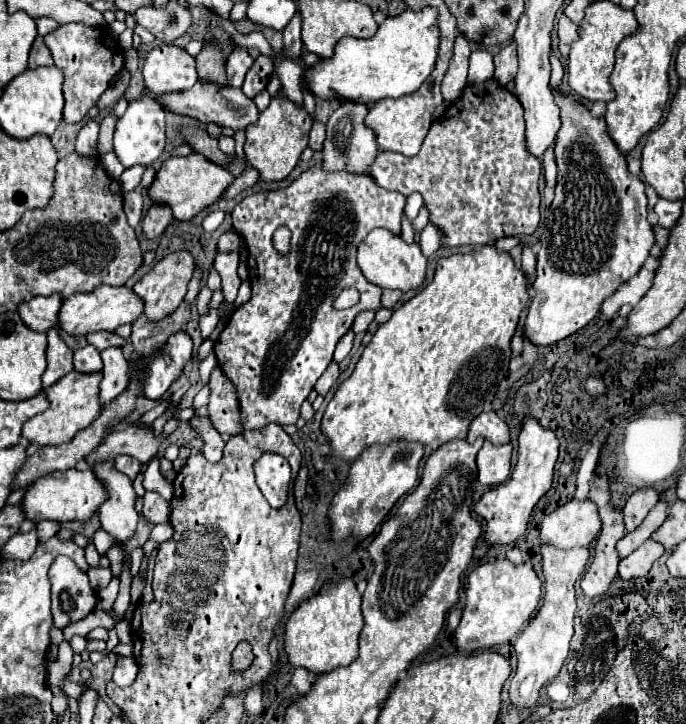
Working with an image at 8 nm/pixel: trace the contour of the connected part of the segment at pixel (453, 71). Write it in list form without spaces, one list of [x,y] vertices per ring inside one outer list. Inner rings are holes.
[[[463,36],[455,38],[453,46],[453,58],[449,62],[449,68],[441,80],[441,92],[447,102],[455,102],[461,98],[463,88],[467,86],[467,68],[469,68],[469,42]]]

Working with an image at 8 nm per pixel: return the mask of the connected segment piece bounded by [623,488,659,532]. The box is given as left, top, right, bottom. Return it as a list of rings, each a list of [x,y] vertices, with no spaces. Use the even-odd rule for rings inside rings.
[[[645,488],[645,490],[637,490],[625,504],[623,514],[625,514],[625,528],[627,532],[631,532],[633,528],[637,528],[643,518],[649,514],[649,510],[659,502],[659,494],[653,488]]]

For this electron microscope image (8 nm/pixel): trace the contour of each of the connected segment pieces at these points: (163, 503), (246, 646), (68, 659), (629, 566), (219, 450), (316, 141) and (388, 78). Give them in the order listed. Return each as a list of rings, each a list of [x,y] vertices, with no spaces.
[[[147,492],[145,494],[145,498],[143,498],[143,516],[149,522],[153,522],[153,524],[169,522],[169,514],[171,514],[171,508],[169,508],[167,500],[163,500],[155,492]]]
[[[241,642],[241,644],[233,650],[233,660],[231,660],[233,670],[235,670],[235,672],[243,672],[243,670],[247,670],[247,668],[251,666],[251,662],[253,662],[251,644],[249,644],[249,642]]]
[[[63,640],[59,644],[59,654],[53,662],[47,664],[47,686],[53,690],[53,688],[59,688],[65,680],[65,676],[69,674],[71,670],[71,664],[73,664],[73,650],[69,646],[67,640]]]
[[[655,540],[643,542],[635,552],[631,552],[627,558],[619,562],[619,578],[621,580],[633,580],[643,578],[649,574],[655,560],[663,556],[663,546],[659,546]]]
[[[193,418],[191,420],[191,426],[199,432],[199,436],[203,438],[205,446],[203,446],[203,456],[209,460],[209,462],[217,462],[223,454],[223,446],[225,442],[221,440],[219,432],[213,428],[211,420],[209,418]]]
[[[313,122],[313,128],[309,132],[309,148],[313,150],[321,150],[323,148],[323,140],[325,140],[325,124],[321,122]]]
[[[423,8],[419,12],[405,10],[399,16],[385,18],[379,24],[379,30],[375,36],[363,40],[363,38],[351,38],[345,36],[335,44],[333,56],[331,58],[321,58],[315,66],[309,66],[307,72],[303,74],[303,80],[307,84],[307,90],[323,100],[331,98],[343,98],[349,102],[359,102],[359,104],[375,104],[377,100],[383,98],[401,98],[405,94],[415,92],[415,88],[421,86],[421,82],[433,72],[435,68],[435,58],[437,58],[437,48],[439,48],[439,28],[437,28],[437,12],[435,8]]]

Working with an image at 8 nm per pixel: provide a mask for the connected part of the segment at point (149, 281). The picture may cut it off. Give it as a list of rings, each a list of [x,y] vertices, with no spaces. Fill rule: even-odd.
[[[175,252],[175,254],[169,254],[165,256],[161,262],[157,262],[145,276],[141,282],[135,284],[133,292],[143,300],[145,308],[143,308],[143,314],[151,320],[151,322],[157,322],[165,316],[169,316],[171,312],[175,312],[175,308],[183,302],[185,298],[185,292],[187,292],[187,284],[193,276],[193,268],[195,268],[195,262],[191,258],[189,252]]]

